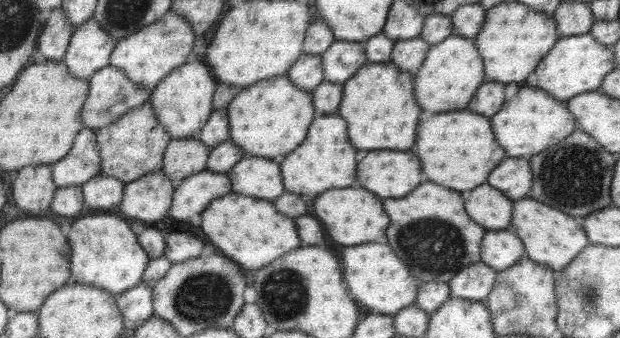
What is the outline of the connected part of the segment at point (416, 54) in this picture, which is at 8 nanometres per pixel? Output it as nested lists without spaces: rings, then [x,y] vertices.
[[[421,37],[396,41],[389,62],[399,67],[399,70],[416,73],[425,60],[431,45]]]

